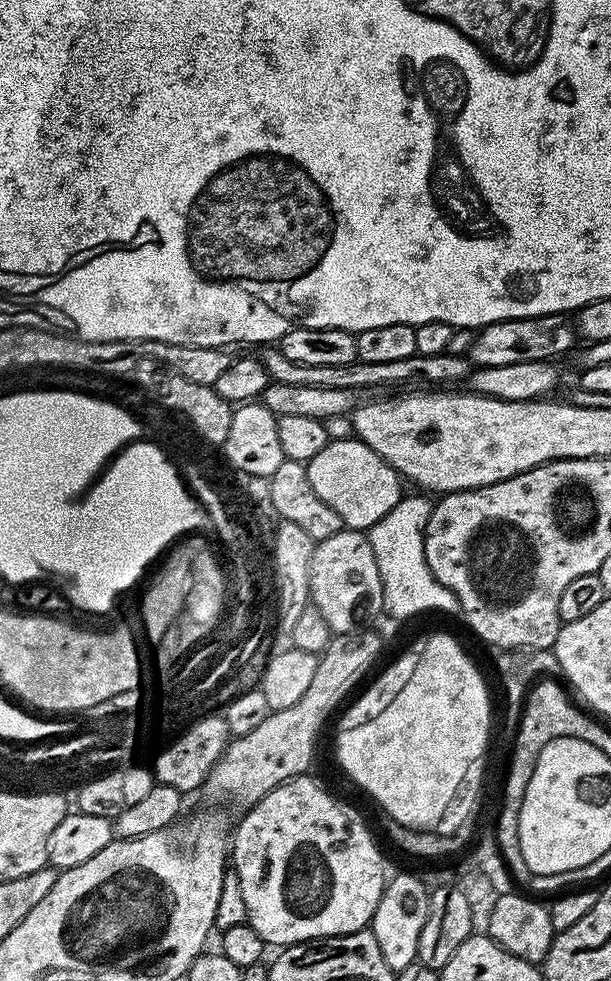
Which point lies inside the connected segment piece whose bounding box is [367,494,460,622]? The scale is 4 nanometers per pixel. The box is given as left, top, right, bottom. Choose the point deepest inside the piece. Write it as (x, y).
(409, 588)

